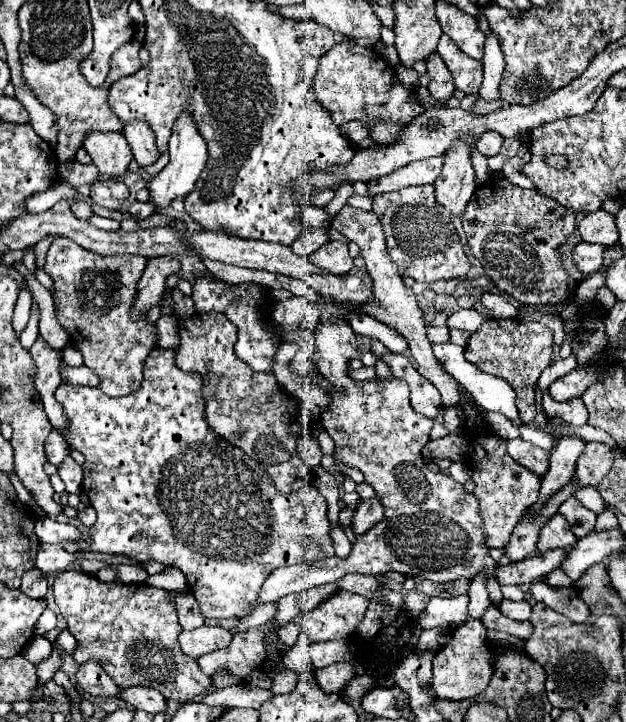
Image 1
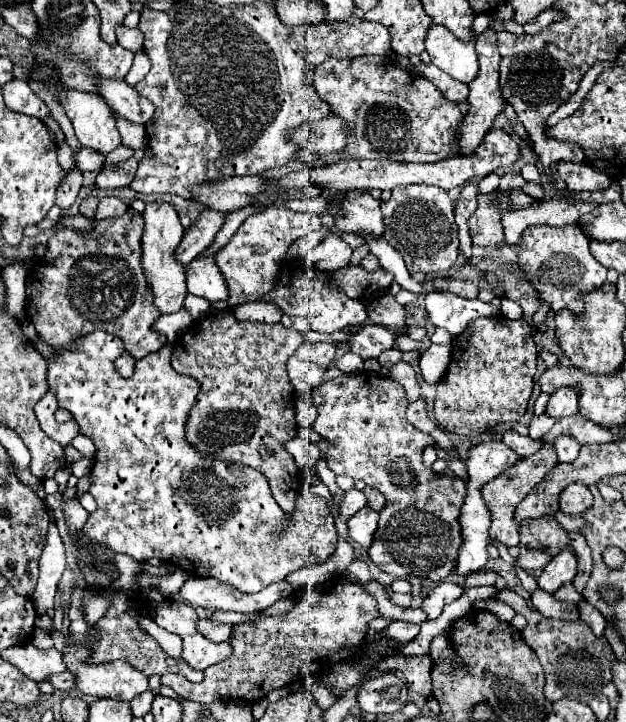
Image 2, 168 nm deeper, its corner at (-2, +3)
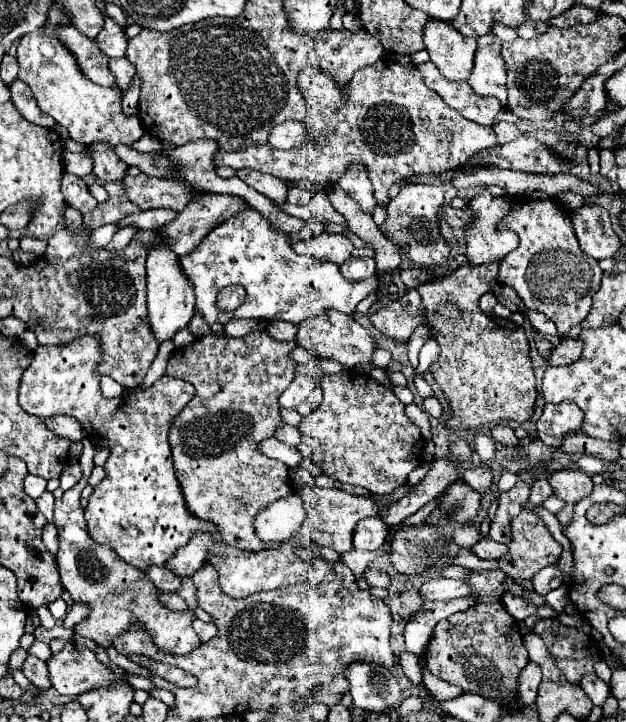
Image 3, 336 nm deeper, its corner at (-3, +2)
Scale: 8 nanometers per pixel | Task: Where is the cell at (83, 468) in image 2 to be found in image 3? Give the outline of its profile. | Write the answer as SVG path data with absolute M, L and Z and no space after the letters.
M84 438L84 452L80 456L80 468L82 478L76 486L64 492L62 498L56 500L56 528L60 538L60 550L58 550L58 570L62 586L70 592L74 602L86 602L90 606L90 616L74 626L74 632L82 638L88 638L96 642L102 648L108 648L112 644L112 638L122 634L132 622L142 622L142 626L152 634L154 642L164 650L172 654L188 654L200 646L200 640L196 638L196 632L192 630L192 620L196 616L190 610L174 612L168 610L158 602L158 590L156 586L144 578L144 572L126 564L122 558L116 556L116 552L110 546L102 546L92 542L84 512L80 506L80 492L86 486L86 480L94 468L94 452L96 446Z

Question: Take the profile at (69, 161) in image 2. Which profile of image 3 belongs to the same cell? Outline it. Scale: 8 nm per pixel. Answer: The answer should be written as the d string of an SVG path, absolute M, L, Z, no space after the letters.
M64 172L63 174L62 194L64 194L66 202L70 206L74 206L76 210L80 210L82 214L92 212L98 206L96 198L90 194L88 186L84 184L84 180L78 178L78 176L74 176L74 174L70 174L70 172Z

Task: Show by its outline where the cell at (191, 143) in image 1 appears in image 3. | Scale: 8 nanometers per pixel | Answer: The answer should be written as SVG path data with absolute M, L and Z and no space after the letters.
M164 238L156 242L156 246L148 248L146 254L146 302L148 302L148 320L152 326L152 332L156 334L158 342L170 340L176 330L186 328L192 314L194 314L194 294L192 294L192 282L184 278L184 270L176 266L180 258L164 246Z

